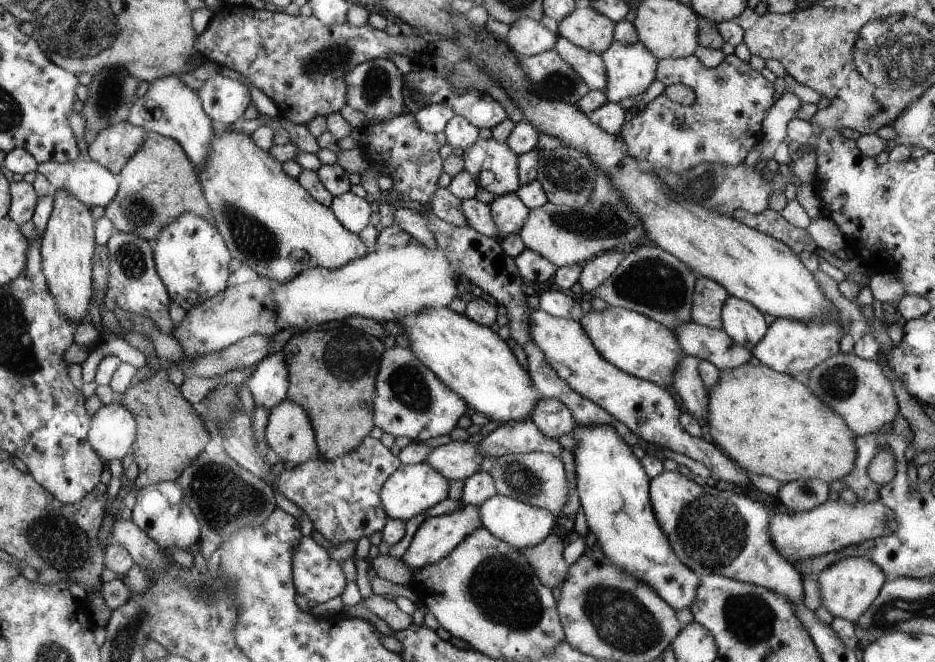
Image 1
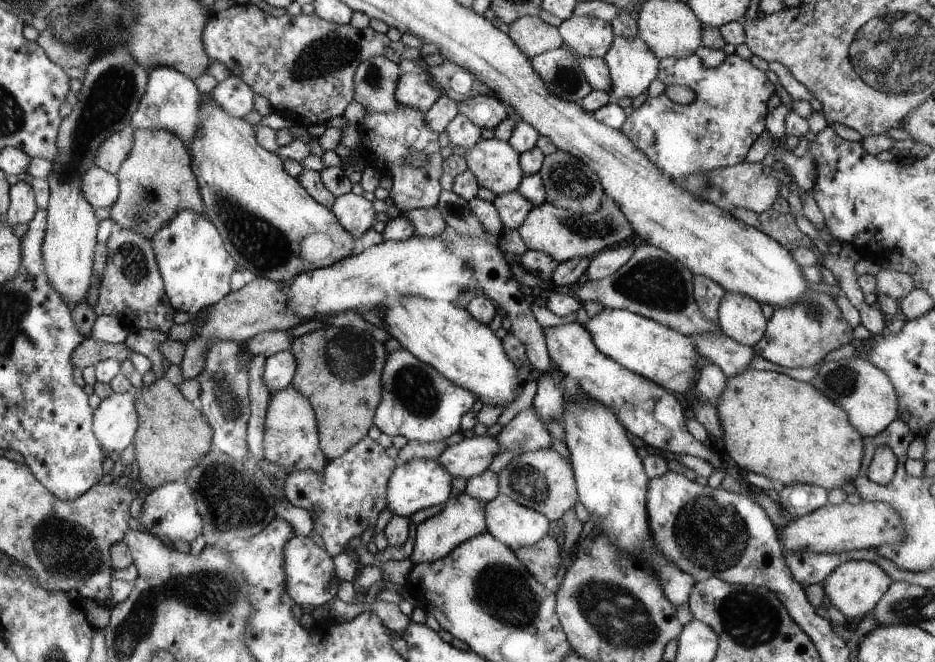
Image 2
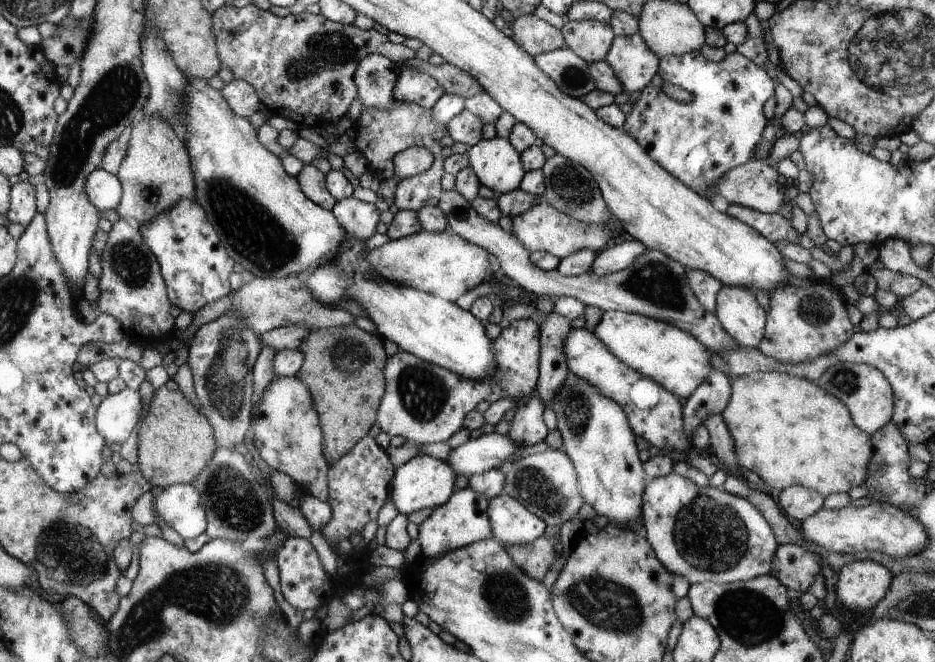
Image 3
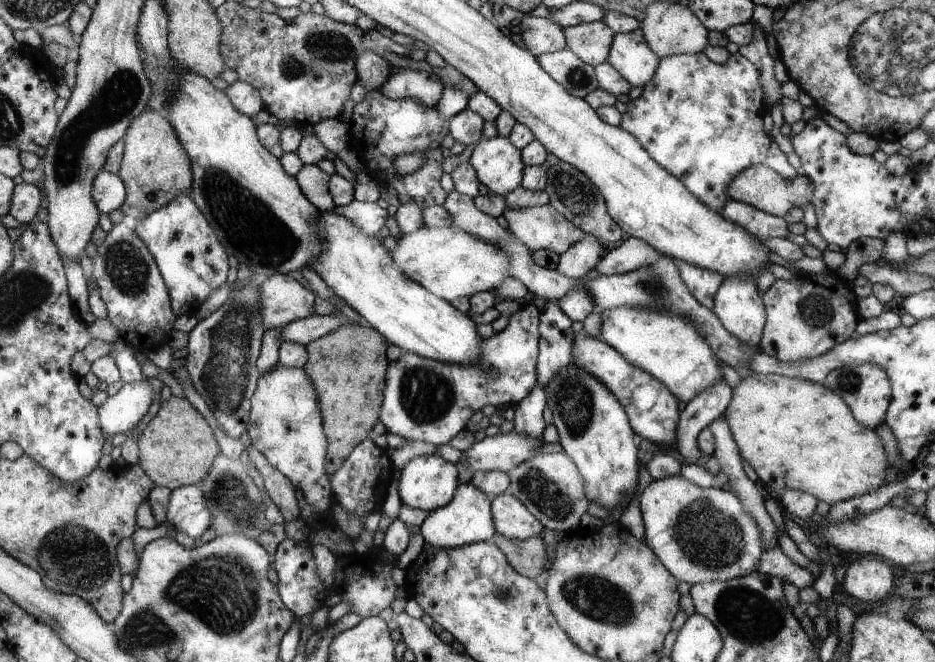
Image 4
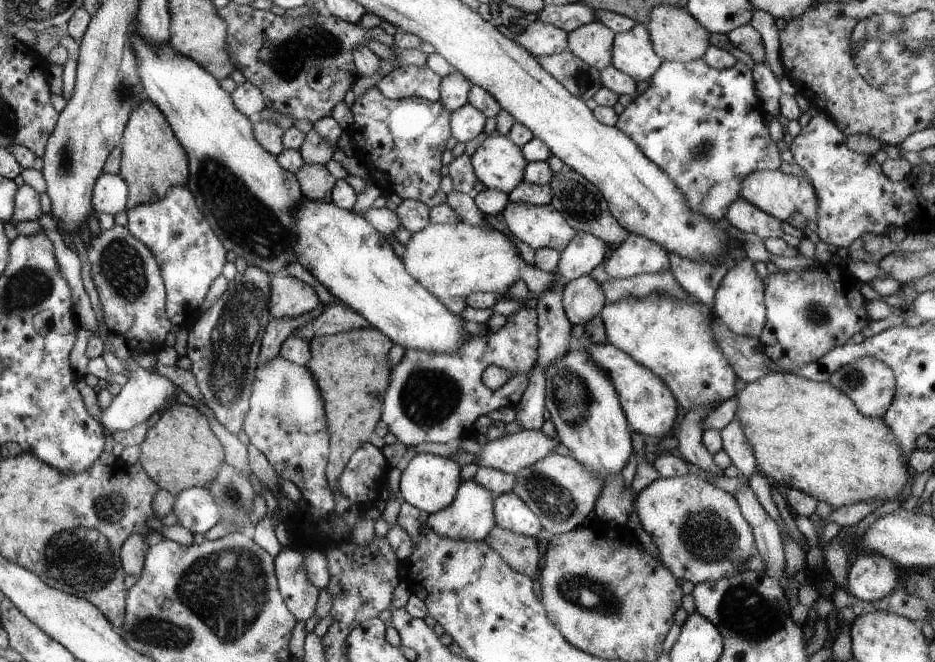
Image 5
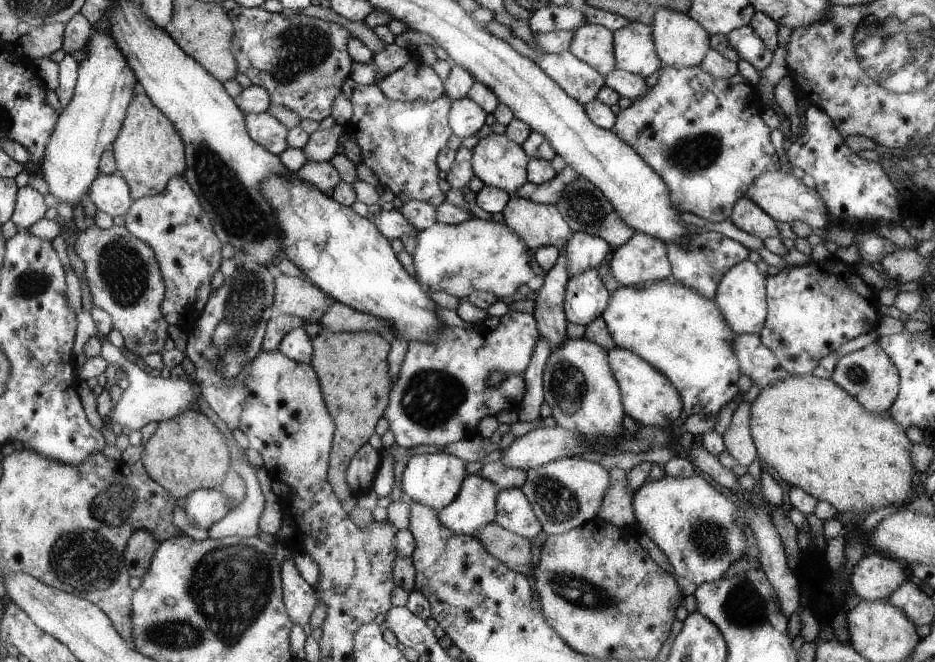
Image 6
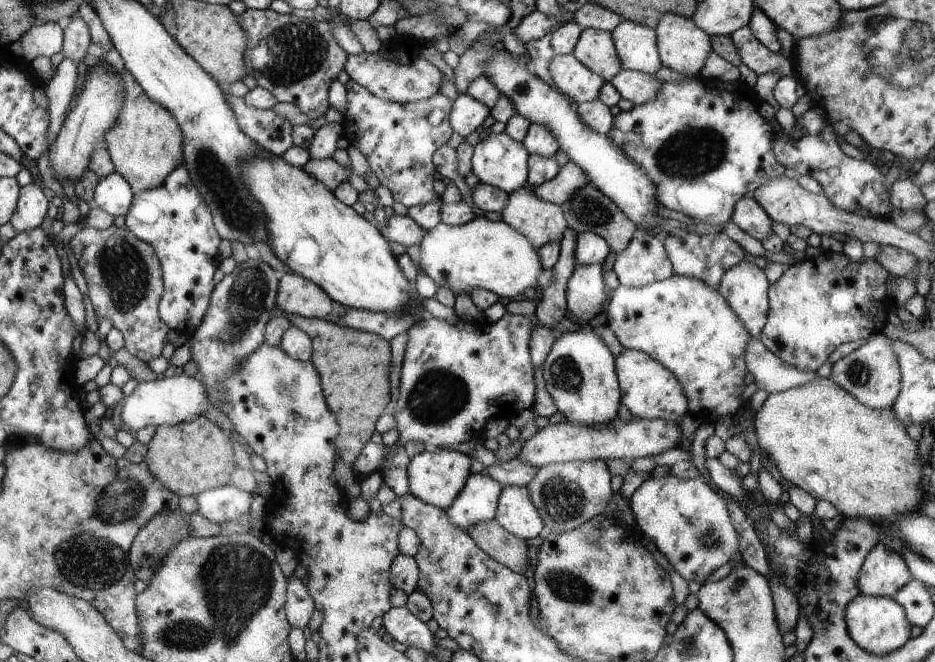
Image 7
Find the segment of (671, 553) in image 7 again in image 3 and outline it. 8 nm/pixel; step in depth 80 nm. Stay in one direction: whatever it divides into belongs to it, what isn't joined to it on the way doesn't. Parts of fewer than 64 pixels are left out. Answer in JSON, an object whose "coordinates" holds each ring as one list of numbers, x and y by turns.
{"coordinates":[[670,473,645,485,641,506,643,534,669,573,694,583,733,583,760,575,772,575,770,563,778,544,770,524,746,498,718,487,699,487,681,475]]}

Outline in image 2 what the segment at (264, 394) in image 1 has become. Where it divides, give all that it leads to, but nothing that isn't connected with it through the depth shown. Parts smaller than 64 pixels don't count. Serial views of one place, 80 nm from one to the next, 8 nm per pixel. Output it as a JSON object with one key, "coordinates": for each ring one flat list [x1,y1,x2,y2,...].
{"coordinates":[[280,351,267,357,264,365,263,381,271,394,284,390,293,381,297,360,292,351]]}

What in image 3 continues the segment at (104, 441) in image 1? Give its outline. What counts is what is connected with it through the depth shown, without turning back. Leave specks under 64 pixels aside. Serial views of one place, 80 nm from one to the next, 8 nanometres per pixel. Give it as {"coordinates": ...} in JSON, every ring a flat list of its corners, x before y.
{"coordinates":[[139,389,124,390,108,395,98,406,97,429,105,437,108,445,123,443,142,416,142,398]]}

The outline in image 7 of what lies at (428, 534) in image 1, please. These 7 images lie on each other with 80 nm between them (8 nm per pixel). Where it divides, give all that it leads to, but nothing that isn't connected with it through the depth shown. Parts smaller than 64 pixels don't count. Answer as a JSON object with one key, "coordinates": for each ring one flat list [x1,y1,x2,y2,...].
{"coordinates":[[484,472,469,477,465,489,445,510,449,520,459,529,468,530,497,516,504,486]]}

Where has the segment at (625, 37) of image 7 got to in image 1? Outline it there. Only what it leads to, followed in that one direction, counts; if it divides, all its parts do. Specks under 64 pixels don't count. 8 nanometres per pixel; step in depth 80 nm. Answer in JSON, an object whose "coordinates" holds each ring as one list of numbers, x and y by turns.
{"coordinates":[[614,40,600,56,606,67,607,87,604,92,611,103,646,92,657,79,659,59,640,41,624,44]]}

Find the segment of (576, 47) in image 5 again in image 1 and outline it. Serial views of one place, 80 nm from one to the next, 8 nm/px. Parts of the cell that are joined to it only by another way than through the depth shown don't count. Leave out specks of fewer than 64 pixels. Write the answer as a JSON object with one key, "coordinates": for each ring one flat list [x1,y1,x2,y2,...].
{"coordinates":[[590,6,575,8,558,23,557,35,569,40,577,47,601,55,614,41,616,23]]}

